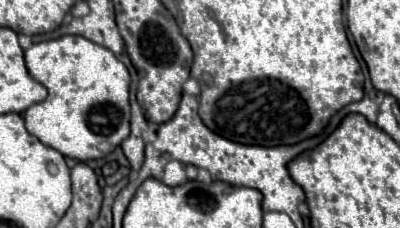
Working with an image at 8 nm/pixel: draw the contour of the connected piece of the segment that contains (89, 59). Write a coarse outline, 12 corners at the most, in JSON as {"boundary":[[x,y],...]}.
{"boundary":[[78,35],[24,51],[26,129],[90,161],[130,133],[130,75]]}

